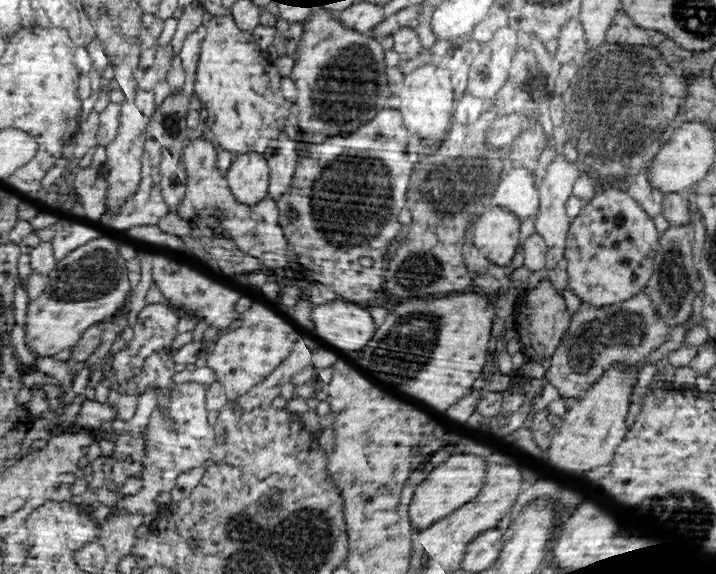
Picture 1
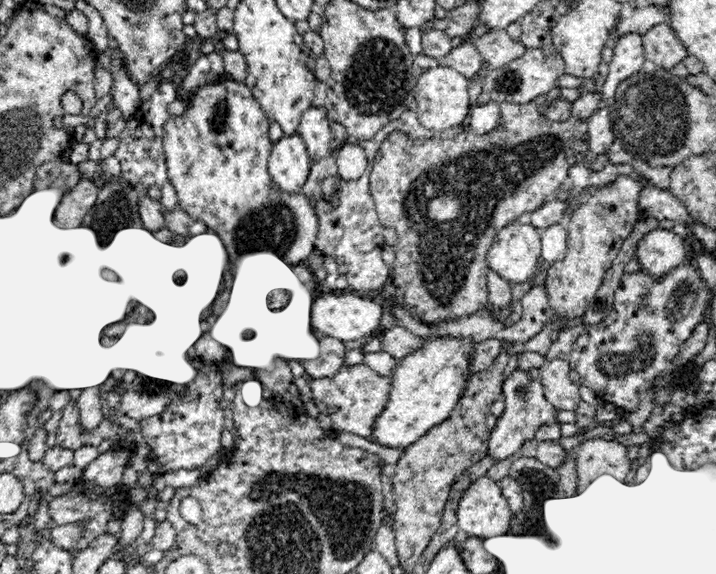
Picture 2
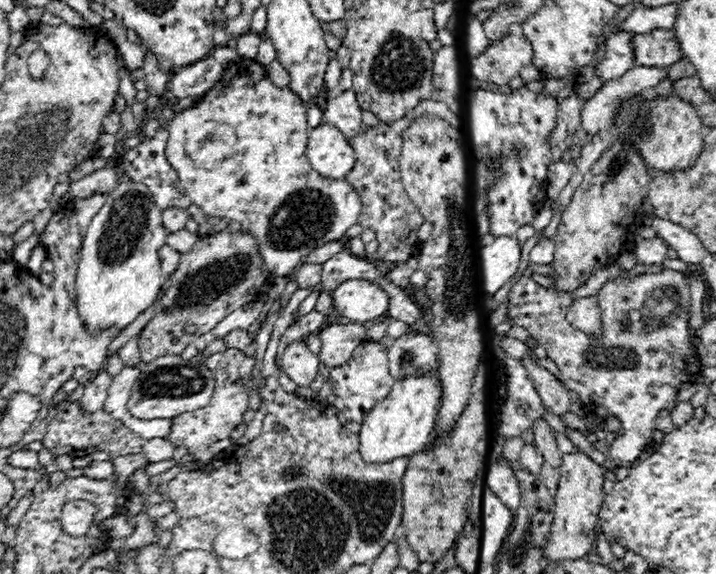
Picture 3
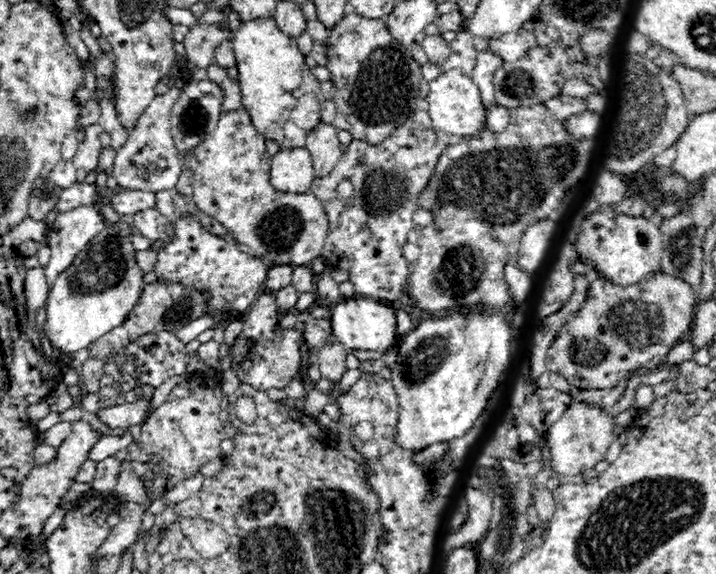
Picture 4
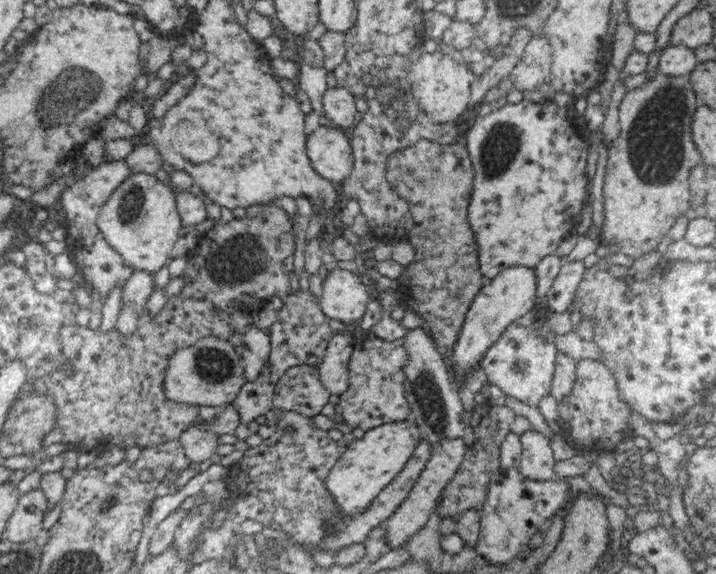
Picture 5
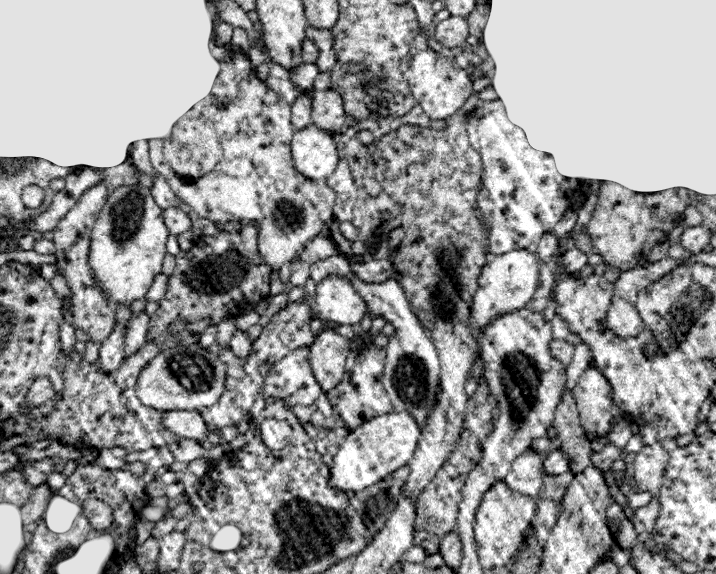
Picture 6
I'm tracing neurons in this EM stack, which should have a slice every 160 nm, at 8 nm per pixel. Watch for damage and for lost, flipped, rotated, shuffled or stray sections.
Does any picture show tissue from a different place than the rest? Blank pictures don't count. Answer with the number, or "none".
none

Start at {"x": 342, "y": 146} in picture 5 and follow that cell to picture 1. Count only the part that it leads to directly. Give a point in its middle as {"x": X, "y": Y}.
{"x": 249, "y": 176}

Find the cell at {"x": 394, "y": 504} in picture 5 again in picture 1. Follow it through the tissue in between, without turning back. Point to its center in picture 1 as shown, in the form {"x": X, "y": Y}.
{"x": 269, "y": 533}

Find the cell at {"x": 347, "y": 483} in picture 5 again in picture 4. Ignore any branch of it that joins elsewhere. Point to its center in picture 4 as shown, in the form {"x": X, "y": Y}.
{"x": 450, "y": 364}

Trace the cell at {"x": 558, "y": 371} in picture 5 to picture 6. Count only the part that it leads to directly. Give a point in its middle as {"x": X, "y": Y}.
{"x": 575, "y": 441}

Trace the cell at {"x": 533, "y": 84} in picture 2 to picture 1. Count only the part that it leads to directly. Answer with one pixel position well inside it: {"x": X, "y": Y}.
{"x": 488, "y": 73}

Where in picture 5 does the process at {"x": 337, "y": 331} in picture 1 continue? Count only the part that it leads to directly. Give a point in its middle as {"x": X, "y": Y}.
{"x": 346, "y": 295}

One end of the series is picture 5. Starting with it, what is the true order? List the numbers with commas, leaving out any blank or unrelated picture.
5, 6, 3, 2, 4, 1

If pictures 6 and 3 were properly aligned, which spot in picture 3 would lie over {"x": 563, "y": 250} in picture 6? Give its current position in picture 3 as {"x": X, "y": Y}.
{"x": 540, "y": 253}

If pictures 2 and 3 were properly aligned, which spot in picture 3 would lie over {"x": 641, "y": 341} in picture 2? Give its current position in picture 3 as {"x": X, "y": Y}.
{"x": 622, "y": 338}

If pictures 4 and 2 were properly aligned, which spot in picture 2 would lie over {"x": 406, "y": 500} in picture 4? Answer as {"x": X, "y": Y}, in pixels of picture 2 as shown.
{"x": 394, "y": 486}

